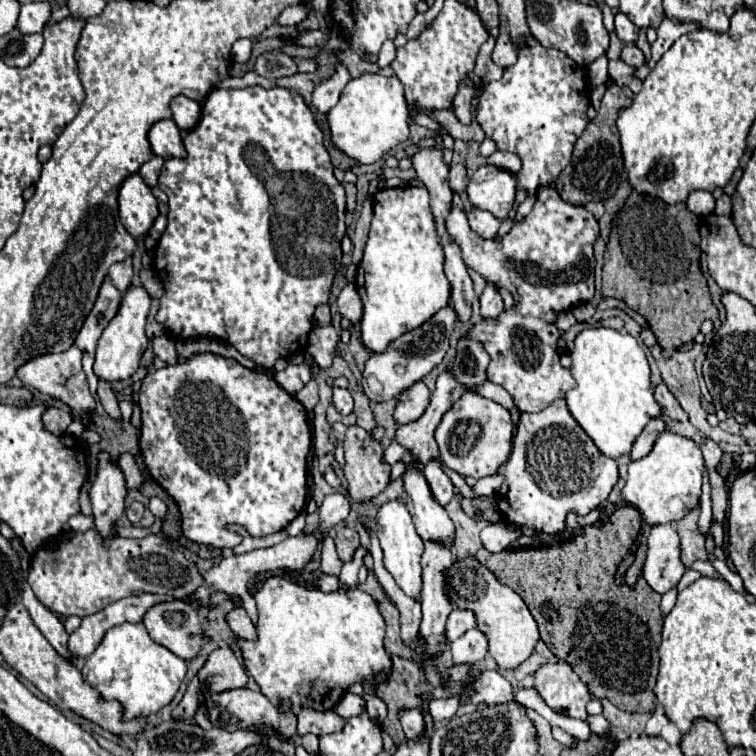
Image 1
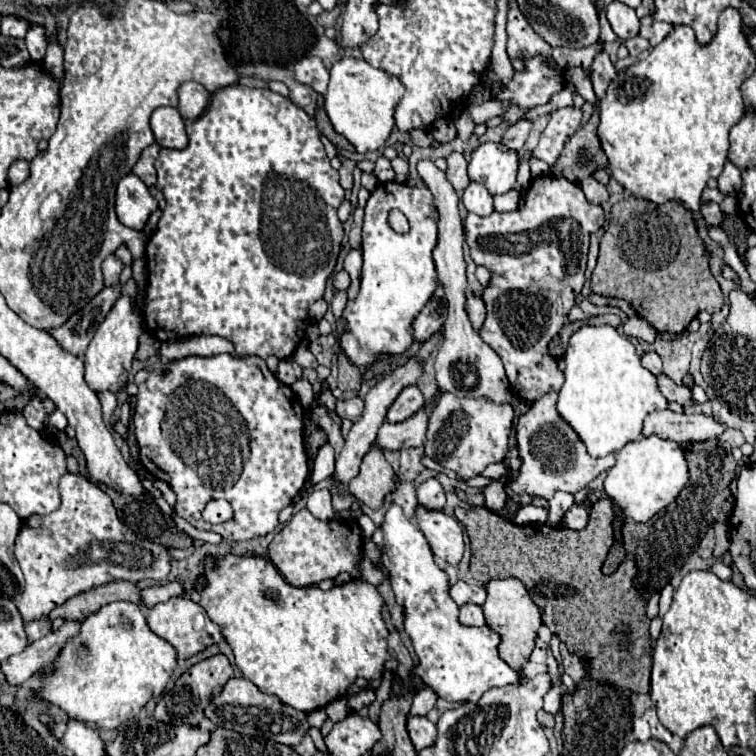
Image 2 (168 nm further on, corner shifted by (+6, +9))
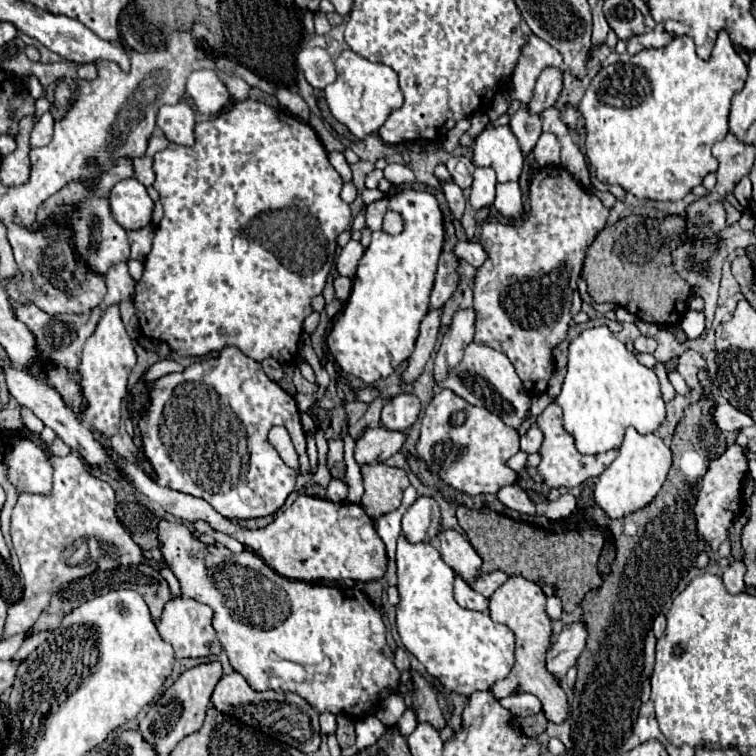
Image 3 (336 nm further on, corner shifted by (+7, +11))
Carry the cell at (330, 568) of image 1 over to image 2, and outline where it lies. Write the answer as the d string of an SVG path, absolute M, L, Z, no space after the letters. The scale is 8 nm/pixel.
M315 490L311 496L309 496L309 502L307 502L307 510L321 518L321 520L331 520L335 516L335 510L331 506L331 494L329 490Z

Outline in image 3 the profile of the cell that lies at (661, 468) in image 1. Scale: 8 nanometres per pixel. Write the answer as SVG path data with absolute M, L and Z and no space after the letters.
M628 428L618 458L598 476L598 482L594 486L596 506L600 506L610 518L622 518L630 512L644 508L654 500L654 496L662 488L670 466L672 466L672 452L656 434L644 436L638 434L636 428Z

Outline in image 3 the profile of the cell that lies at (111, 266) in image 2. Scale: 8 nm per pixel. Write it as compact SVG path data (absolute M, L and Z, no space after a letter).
M120 262L120 264L114 264L108 274L106 274L106 288L108 288L108 294L104 296L104 302L102 302L102 308L108 308L112 304L120 304L122 300L132 300L134 298L134 280L132 276L128 274L128 268L126 268L126 262Z

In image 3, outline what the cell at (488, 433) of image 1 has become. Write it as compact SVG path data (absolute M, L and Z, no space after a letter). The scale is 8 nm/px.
M440 390L426 408L420 426L420 442L416 444L418 458L422 458L430 472L438 474L450 488L476 496L498 494L502 486L516 482L516 472L506 466L508 458L520 450L518 432L506 426L498 416L486 408L478 408L462 400L450 390Z

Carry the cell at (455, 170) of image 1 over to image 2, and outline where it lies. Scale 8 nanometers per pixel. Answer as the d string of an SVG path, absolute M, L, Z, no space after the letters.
M453 152L447 158L447 180L453 184L453 188L457 192L463 192L469 186L469 176L467 176L467 162L463 158L463 154Z

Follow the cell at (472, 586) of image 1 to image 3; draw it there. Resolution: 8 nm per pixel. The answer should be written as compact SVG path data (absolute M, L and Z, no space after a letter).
M510 576L508 582L504 582L490 598L490 618L494 622L506 624L514 636L516 636L516 662L512 666L512 672L508 678L500 680L498 684L492 684L488 692L494 698L506 698L514 694L514 690L520 686L522 692L532 692L542 702L542 712L548 718L548 722L562 724L568 718L570 702L560 686L560 680L548 672L546 668L546 652L550 650L550 638L552 638L552 620L546 614L546 596L542 588L536 582L530 582L522 576Z

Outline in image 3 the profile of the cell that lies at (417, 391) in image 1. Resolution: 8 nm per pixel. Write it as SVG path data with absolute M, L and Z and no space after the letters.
M398 394L390 398L380 414L382 426L392 432L406 432L420 414L420 400L414 394Z

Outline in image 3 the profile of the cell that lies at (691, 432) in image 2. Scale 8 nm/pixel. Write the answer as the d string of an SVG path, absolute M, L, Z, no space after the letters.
M716 398L716 408L714 408L714 422L720 426L722 432L738 432L746 426L754 426L754 420L734 408L726 398Z

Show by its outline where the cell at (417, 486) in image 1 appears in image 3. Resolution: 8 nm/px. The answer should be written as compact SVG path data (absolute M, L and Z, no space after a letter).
M442 530L438 534L438 540L440 540L440 554L444 562L450 568L454 568L454 572L458 572L466 582L476 580L482 560L472 548L472 544L456 530Z

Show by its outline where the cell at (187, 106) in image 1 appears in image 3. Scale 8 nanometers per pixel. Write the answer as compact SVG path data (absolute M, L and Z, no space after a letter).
M194 70L186 82L186 92L202 114L216 114L230 102L230 92L214 70Z

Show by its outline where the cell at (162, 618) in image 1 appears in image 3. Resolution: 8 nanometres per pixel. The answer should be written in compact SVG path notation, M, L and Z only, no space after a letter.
M172 598L160 618L158 632L162 640L172 644L176 658L200 658L200 656L212 656L222 650L216 632L212 628L212 610L206 604L200 604L190 598Z

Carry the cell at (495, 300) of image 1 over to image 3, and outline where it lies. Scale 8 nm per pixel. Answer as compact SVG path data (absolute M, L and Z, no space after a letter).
M458 310L452 324L448 326L448 332L442 338L442 346L436 352L434 358L434 384L442 382L452 368L458 366L462 360L464 348L472 342L474 336L474 310Z

